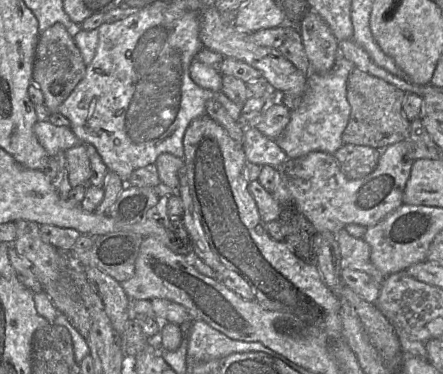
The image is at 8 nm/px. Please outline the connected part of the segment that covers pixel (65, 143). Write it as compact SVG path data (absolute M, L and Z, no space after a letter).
M37 121L34 125L34 133L50 158L81 144L70 127L55 126L49 121Z

